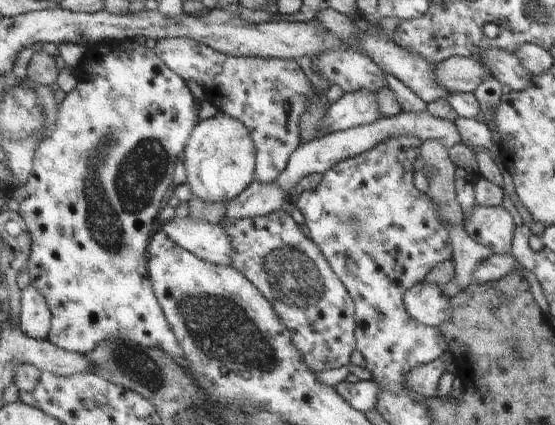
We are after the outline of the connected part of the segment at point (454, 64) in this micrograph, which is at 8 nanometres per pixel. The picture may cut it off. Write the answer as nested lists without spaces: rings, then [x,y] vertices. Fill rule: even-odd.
[[[448,57],[436,64],[436,82],[449,93],[472,93],[488,77],[488,70],[473,58]]]

